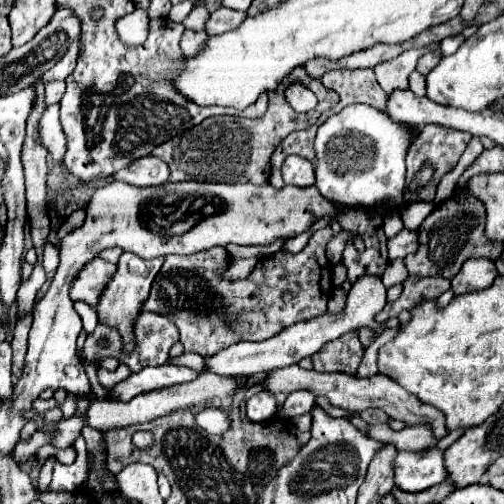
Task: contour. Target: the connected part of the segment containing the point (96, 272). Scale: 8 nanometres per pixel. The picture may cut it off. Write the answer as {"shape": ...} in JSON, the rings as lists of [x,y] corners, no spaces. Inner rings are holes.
{"shape":[[[93,259],[89,265],[85,265],[85,269],[77,275],[77,281],[73,281],[71,285],[71,299],[77,301],[85,301],[91,307],[99,305],[99,299],[103,295],[103,291],[107,289],[109,281],[115,275],[115,265],[105,261],[105,259]]]}

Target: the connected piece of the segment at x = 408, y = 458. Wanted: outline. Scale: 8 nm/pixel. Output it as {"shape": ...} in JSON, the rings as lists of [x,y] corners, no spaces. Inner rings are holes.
{"shape":[[[427,447],[423,451],[399,451],[393,471],[397,487],[411,493],[429,489],[449,477],[445,471],[443,451],[439,447]]]}

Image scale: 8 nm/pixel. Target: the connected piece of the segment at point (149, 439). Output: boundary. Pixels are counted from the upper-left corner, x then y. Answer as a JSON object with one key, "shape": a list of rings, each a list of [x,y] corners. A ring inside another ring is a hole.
{"shape":[[[138,431],[133,434],[133,444],[140,449],[144,449],[153,444],[153,435],[148,431]]]}

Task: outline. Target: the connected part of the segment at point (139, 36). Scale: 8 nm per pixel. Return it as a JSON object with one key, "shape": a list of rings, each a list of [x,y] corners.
{"shape":[[[137,7],[133,13],[117,21],[117,35],[125,45],[141,45],[147,39],[147,31],[149,31],[149,19],[145,9]]]}

